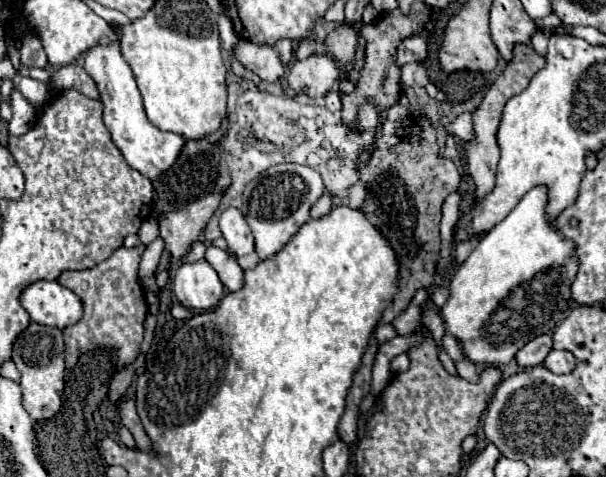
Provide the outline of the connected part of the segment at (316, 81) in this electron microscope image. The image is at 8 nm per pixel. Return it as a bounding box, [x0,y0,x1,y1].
[288,54,338,96]

